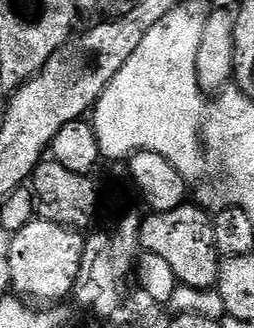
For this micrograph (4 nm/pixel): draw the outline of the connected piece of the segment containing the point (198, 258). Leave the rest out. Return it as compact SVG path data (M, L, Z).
M187 203L172 211L151 212L149 216L150 218L146 217L141 222L141 250L164 258L174 271L179 284L211 290L217 284L221 265L211 214L197 203Z

